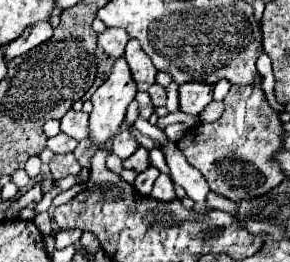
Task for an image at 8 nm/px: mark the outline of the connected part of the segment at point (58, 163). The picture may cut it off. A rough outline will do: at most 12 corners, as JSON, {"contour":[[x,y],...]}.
{"contour":[[58,154],[50,162],[54,180],[74,176],[80,164],[74,154]]}

